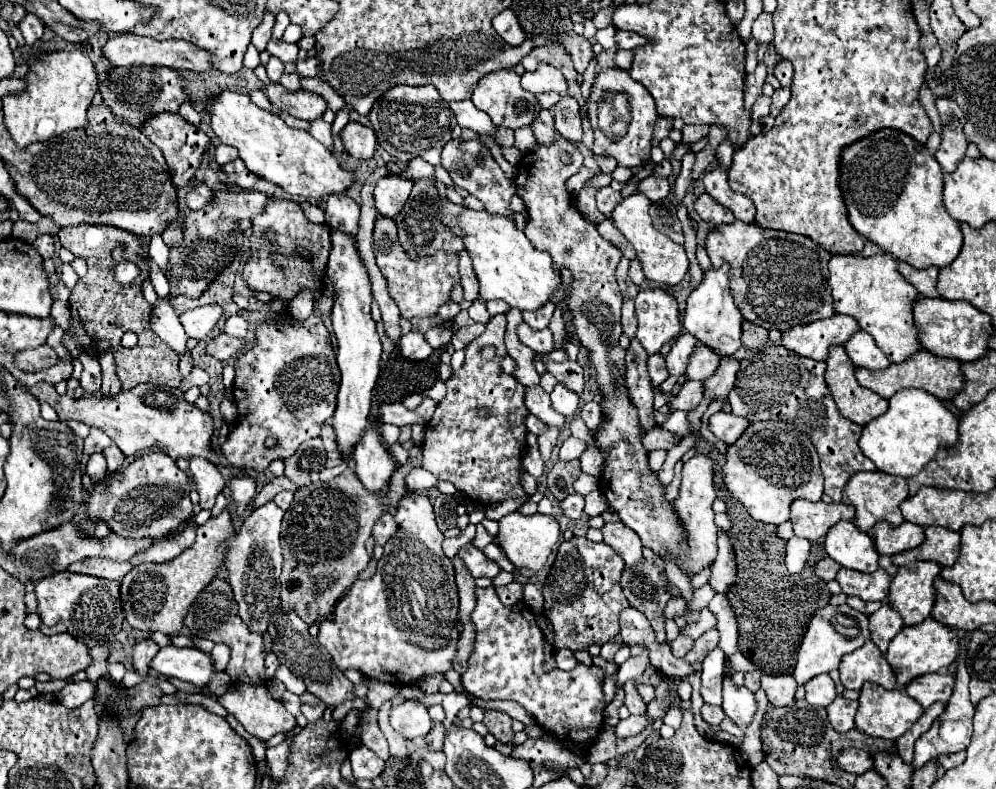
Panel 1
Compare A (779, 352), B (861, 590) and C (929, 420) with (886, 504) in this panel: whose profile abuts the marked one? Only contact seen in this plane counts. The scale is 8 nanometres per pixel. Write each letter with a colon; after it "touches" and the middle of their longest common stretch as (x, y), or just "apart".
A: touches (849, 479)
B: apart
C: touches (892, 474)

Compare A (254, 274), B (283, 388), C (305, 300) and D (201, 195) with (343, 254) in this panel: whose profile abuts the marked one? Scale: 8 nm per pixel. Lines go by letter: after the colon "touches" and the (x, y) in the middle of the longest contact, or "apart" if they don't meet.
A: touches (329, 252)
B: touches (339, 383)
C: apart
D: apart

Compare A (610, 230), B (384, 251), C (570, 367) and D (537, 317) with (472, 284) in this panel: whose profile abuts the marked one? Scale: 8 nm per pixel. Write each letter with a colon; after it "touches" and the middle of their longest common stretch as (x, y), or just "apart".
A: apart
B: touches (458, 267)
C: apart
D: apart

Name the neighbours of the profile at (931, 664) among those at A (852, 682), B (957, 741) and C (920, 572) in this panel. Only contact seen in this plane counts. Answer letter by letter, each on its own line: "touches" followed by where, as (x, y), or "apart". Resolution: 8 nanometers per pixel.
A: touches (892, 668)
B: touches (958, 647)
C: touches (918, 623)

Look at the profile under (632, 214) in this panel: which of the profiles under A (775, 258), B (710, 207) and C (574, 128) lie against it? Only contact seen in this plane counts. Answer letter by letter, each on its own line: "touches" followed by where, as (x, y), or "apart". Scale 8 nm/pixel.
A: apart
B: apart
C: apart

